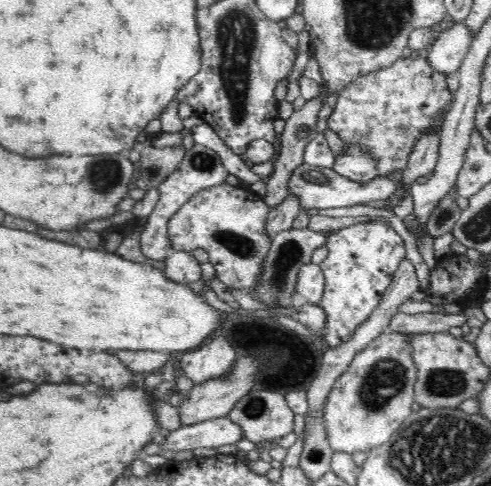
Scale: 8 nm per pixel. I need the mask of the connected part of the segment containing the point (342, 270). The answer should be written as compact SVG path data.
M382 222L356 224L342 228L330 240L326 238L326 248L330 248L328 258L322 262L324 273L324 294L320 300L322 312L326 313L326 326L323 333L324 343L328 348L336 348L349 342L356 331L356 326L364 322L378 306L398 264L406 256L404 240L392 228Z

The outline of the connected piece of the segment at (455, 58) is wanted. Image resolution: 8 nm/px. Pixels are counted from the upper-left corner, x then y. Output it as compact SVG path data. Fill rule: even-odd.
M454 23L438 36L436 42L432 42L432 48L424 59L436 71L453 77L462 66L473 39L466 23Z

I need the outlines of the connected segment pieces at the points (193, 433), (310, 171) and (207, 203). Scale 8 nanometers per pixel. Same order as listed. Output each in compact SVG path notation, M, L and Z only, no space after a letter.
M228 416L196 422L169 432L161 443L164 449L172 452L196 450L196 448L218 448L234 444L243 438L242 429Z
M305 164L298 166L290 174L288 180L288 196L296 195L300 201L300 208L307 210L317 210L321 208L346 208L346 206L366 206L376 200L388 200L395 196L397 185L388 177L378 175L374 180L365 183L350 181L346 177L341 177L334 169L324 167L309 167Z
M226 182L198 190L167 219L170 248L186 252L203 248L208 252L218 279L229 288L251 290L262 272L262 262L272 242L266 233L266 214L270 209L262 197L248 187L240 188Z

